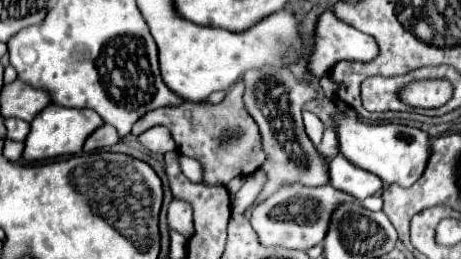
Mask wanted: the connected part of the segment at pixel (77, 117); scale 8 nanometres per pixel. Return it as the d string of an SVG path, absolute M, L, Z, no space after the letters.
M51 104L31 122L31 132L25 140L23 158L27 162L39 162L39 160L57 158L57 156L79 154L83 150L85 138L89 138L91 130L97 130L97 126L101 126L101 124L103 124L103 118L95 110L65 108L65 106L59 106L59 104Z

